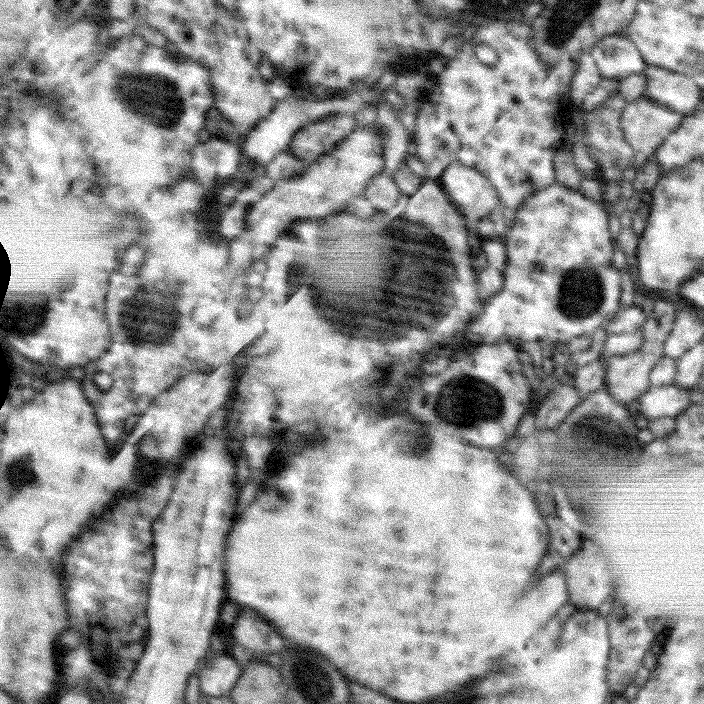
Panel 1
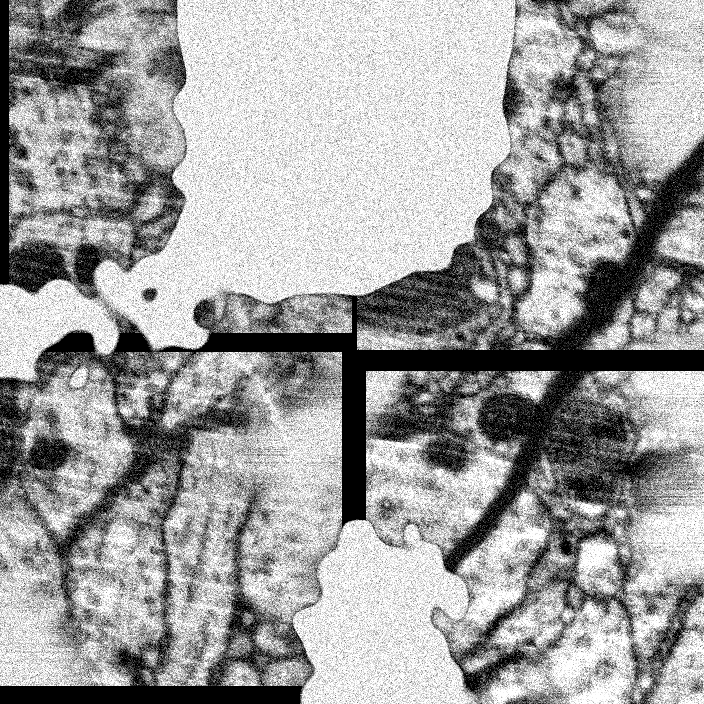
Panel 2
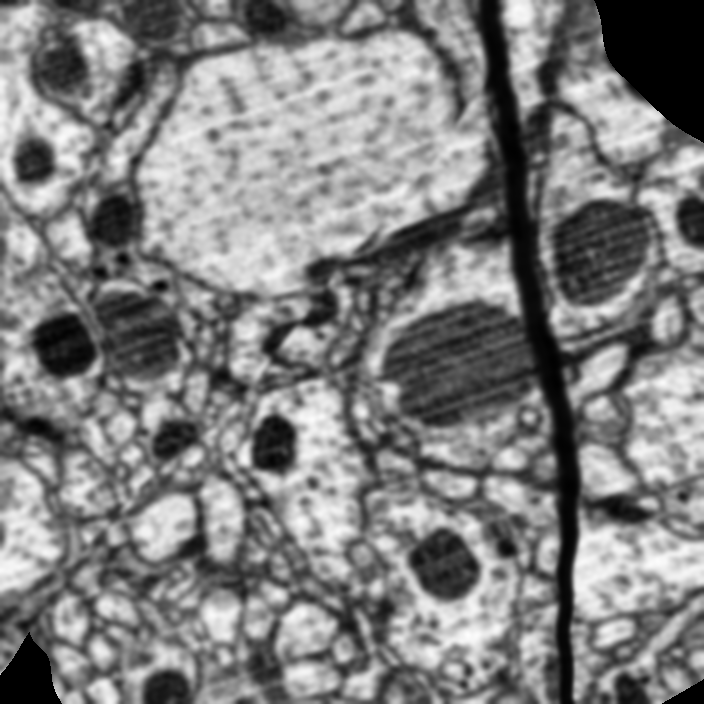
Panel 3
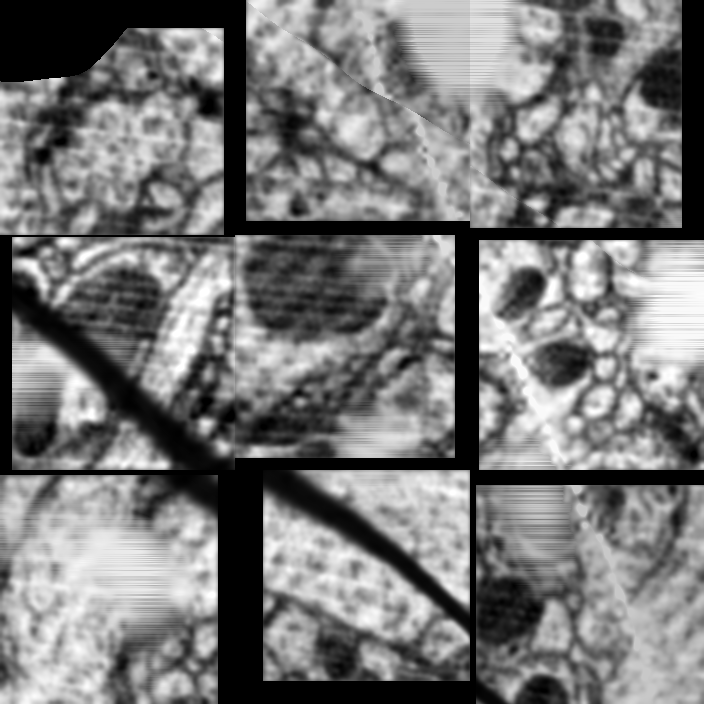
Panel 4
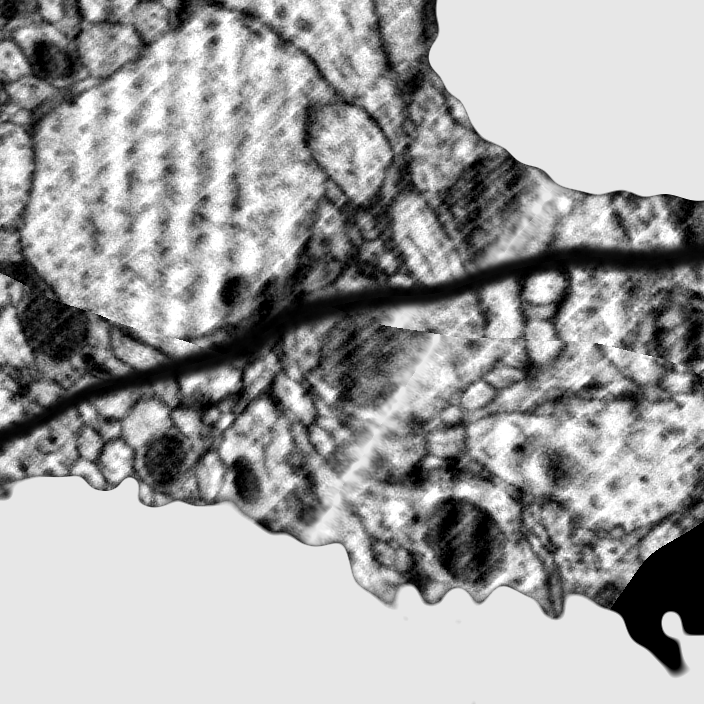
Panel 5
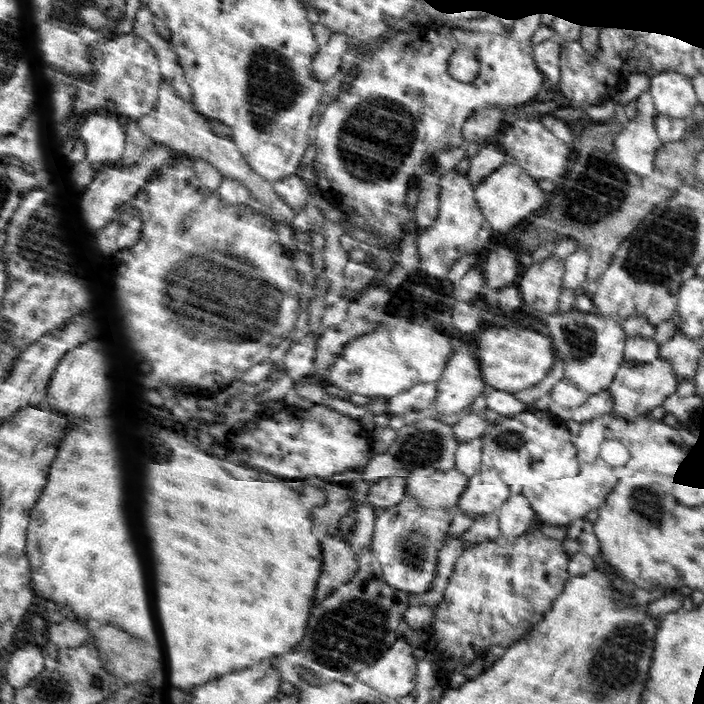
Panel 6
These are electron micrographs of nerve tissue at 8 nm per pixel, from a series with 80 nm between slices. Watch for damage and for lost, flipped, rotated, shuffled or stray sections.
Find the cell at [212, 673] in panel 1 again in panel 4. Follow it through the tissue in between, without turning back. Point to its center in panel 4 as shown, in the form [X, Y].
[173, 686]

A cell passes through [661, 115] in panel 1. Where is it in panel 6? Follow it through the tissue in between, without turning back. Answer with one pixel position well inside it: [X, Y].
[509, 194]

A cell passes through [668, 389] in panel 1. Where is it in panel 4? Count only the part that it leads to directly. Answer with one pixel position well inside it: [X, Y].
[599, 402]

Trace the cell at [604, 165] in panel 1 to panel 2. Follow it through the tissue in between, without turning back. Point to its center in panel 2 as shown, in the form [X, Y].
[609, 97]

